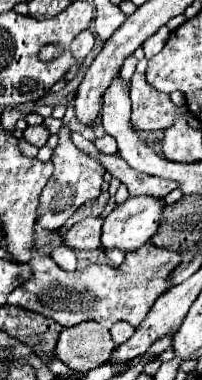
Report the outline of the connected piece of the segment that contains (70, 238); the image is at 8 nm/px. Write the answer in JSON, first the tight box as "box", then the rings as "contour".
{"box":[62,217,102,249],"contour":[[[88,217],[80,223],[76,223],[62,239],[62,243],[66,243],[72,249],[100,249],[102,241],[102,217]]]}

